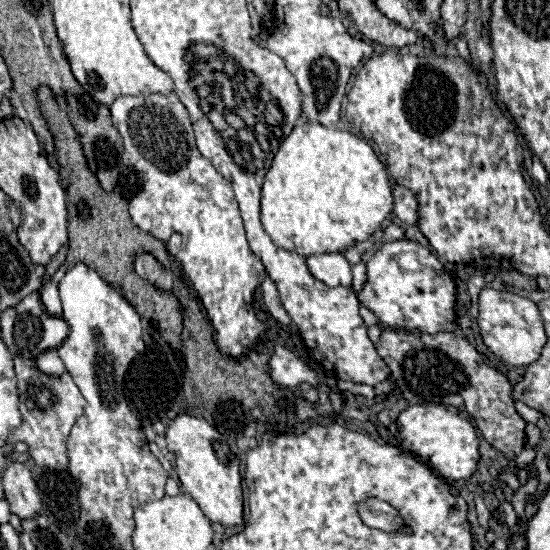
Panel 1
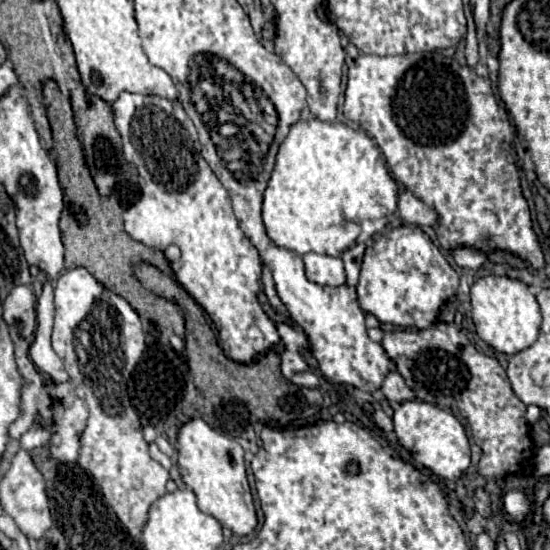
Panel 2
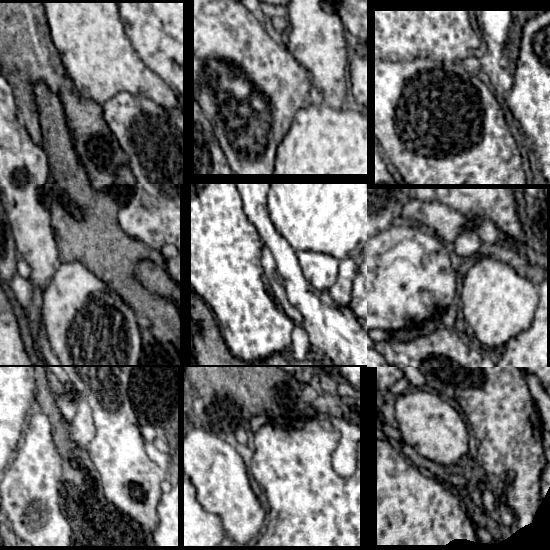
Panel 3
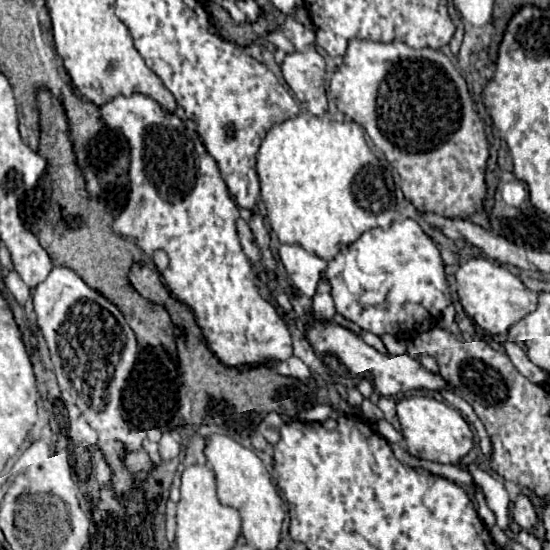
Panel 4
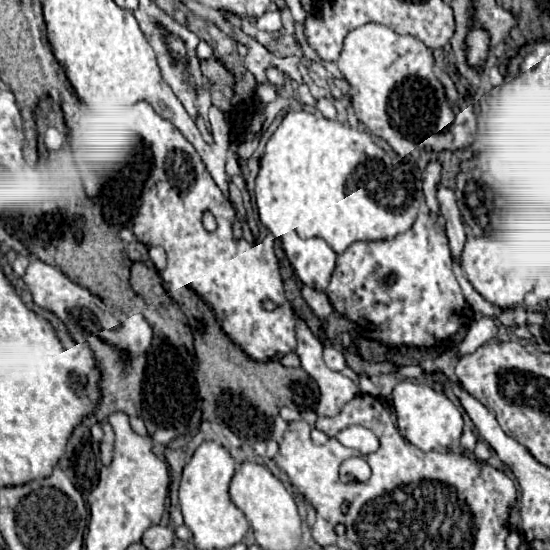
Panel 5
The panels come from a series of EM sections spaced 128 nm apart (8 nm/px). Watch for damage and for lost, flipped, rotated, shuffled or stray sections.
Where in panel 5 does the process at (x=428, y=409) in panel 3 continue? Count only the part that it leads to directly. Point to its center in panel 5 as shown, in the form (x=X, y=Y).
(x=429, y=421)

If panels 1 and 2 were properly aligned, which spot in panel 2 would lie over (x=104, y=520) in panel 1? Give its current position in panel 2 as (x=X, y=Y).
(x=102, y=520)

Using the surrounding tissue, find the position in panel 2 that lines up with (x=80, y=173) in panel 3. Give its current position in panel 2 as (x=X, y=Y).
(x=86, y=175)

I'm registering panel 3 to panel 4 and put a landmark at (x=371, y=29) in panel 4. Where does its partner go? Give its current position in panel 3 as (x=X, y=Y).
(x=390, y=37)

